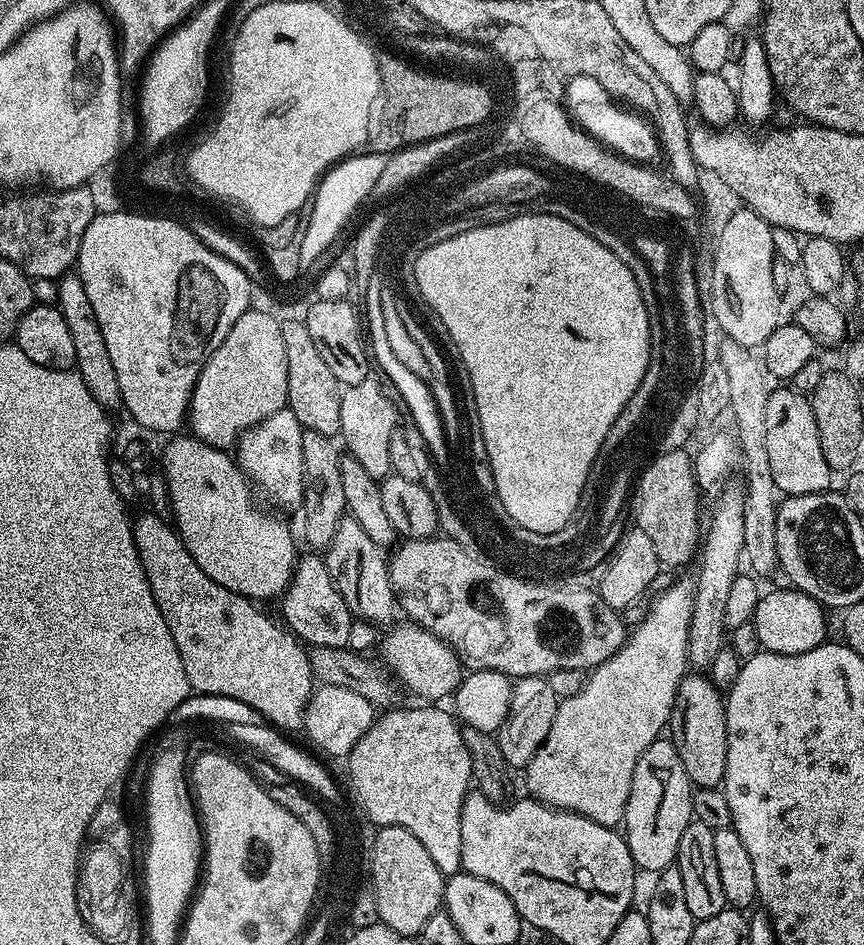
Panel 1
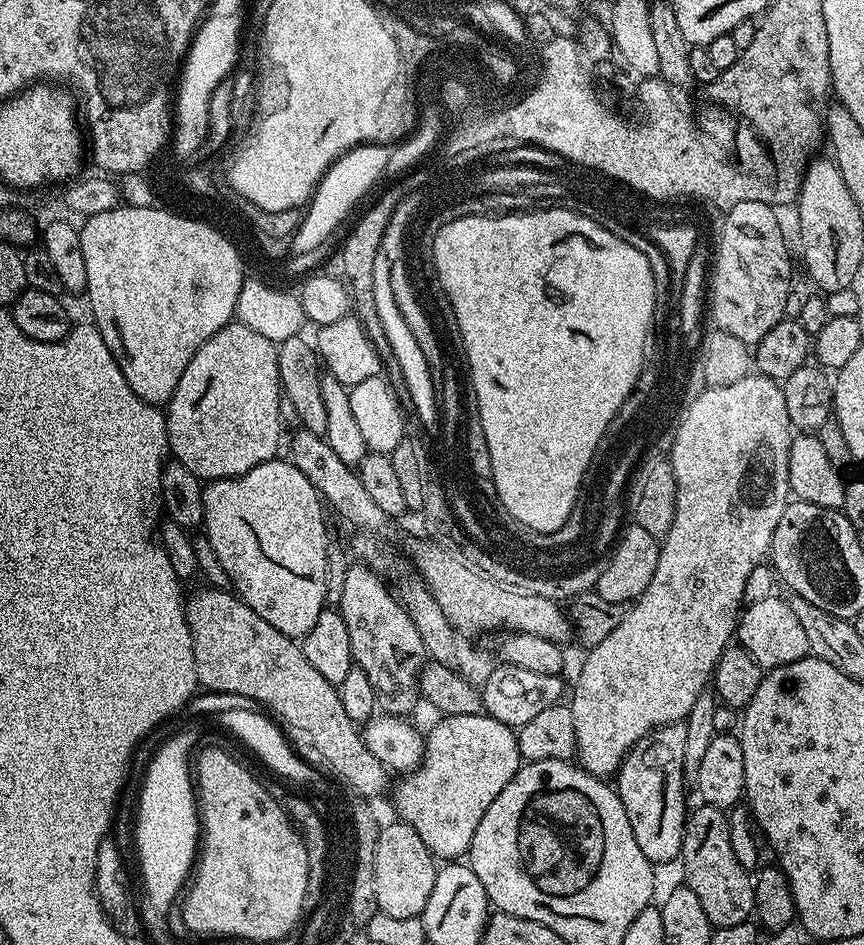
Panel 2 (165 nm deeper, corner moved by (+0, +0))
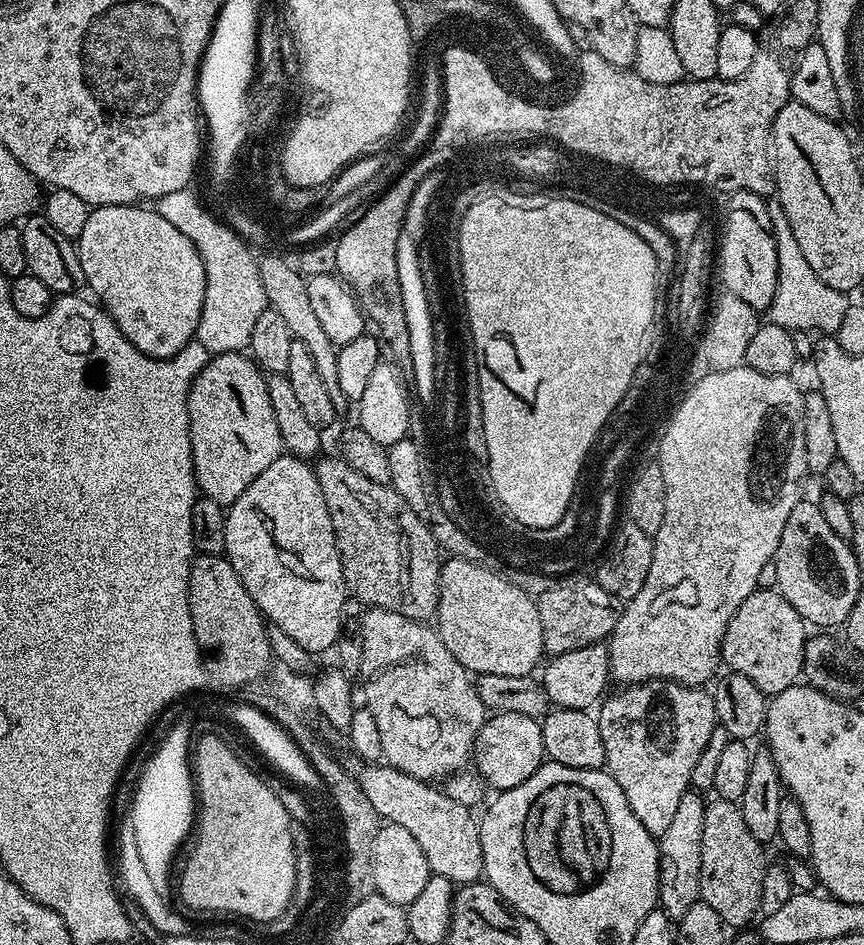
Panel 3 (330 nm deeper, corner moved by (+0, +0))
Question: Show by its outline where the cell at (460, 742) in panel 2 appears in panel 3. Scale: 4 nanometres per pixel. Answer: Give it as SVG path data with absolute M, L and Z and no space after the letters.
M514 712L489 715L472 742L471 759L474 764L476 760L474 772L489 789L503 790L526 782L546 760L540 720Z

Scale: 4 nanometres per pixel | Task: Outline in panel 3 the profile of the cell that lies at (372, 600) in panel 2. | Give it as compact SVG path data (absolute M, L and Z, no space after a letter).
M369 607L365 612L358 620L361 624L358 680L364 683L362 691L366 707L374 714L374 722L378 722L384 760L391 768L429 782L437 781L438 776L448 778L459 773L465 767L463 764L469 763L472 742L486 719L486 709L473 677L456 661L454 654L446 650L439 632L427 623L386 609Z

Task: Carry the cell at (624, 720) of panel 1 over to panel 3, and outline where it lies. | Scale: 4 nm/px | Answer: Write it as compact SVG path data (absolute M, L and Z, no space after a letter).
M741 366L734 370L722 370L721 372L705 371L704 377L688 389L688 393L686 394L687 403L676 413L675 423L670 423L663 429L662 435L659 437L659 440L661 440L658 463L662 470L662 482L666 486L666 518L662 518L662 530L658 530L658 534L652 541L652 545L654 546L654 562L650 562L650 571L646 573L646 583L642 585L642 590L638 590L638 594L634 594L632 600L627 601L623 605L622 611L617 615L616 625L612 631L612 635L606 641L608 645L608 675L615 683L617 680L620 686L642 684L646 680L673 680L676 684L704 686L707 685L706 682L708 679L711 681L717 675L716 667L721 667L722 664L720 647L722 646L722 638L726 634L726 626L730 626L730 618L734 618L738 606L742 606L742 602L746 602L746 598L750 598L750 594L757 591L758 570L762 570L762 566L766 566L775 557L776 551L778 550L778 542L782 538L782 526L786 526L786 518L790 518L790 510L794 510L796 503L801 500L802 492L800 492L800 487L804 484L804 476L807 477L809 475L809 470L806 466L806 442L802 434L802 402L804 401L804 392L792 379L793 377L791 375L771 376L770 374L758 374L758 370L747 366Z

